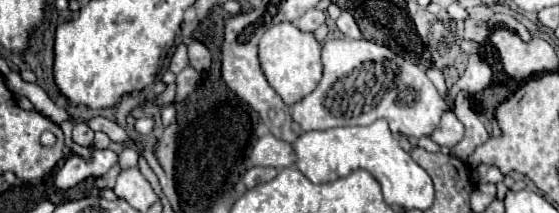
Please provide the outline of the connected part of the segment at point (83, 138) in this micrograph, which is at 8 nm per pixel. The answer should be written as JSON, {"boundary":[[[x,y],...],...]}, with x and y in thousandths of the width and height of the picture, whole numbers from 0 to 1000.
{"boundary":[[[138,577],[131,596],[131,662],[141,671],[141,681],[152,681],[159,690],[166,671],[166,615],[152,587],[152,577]]]}

